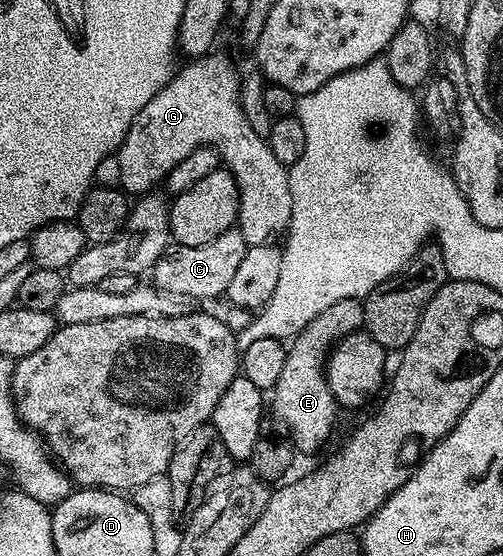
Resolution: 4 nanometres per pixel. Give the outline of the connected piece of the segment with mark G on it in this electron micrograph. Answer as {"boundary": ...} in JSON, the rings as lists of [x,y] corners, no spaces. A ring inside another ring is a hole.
{"boundary":[[[217,55],[198,56],[186,68],[178,67],[167,86],[163,86],[163,90],[159,90],[159,94],[155,94],[155,98],[151,98],[151,102],[147,102],[143,110],[139,110],[121,147],[115,153],[121,171],[121,188],[129,194],[152,193],[156,189],[153,187],[160,185],[169,172],[175,170],[175,166],[183,162],[183,158],[187,158],[187,154],[191,154],[196,148],[213,148],[221,155],[224,167],[233,173],[237,183],[241,195],[240,219],[243,221],[246,245],[267,244],[276,241],[276,236],[280,237],[289,226],[293,201],[289,168],[281,164],[275,154],[271,154],[268,139],[251,130],[246,116],[243,115],[241,80],[237,76],[237,68],[227,57]]]}

